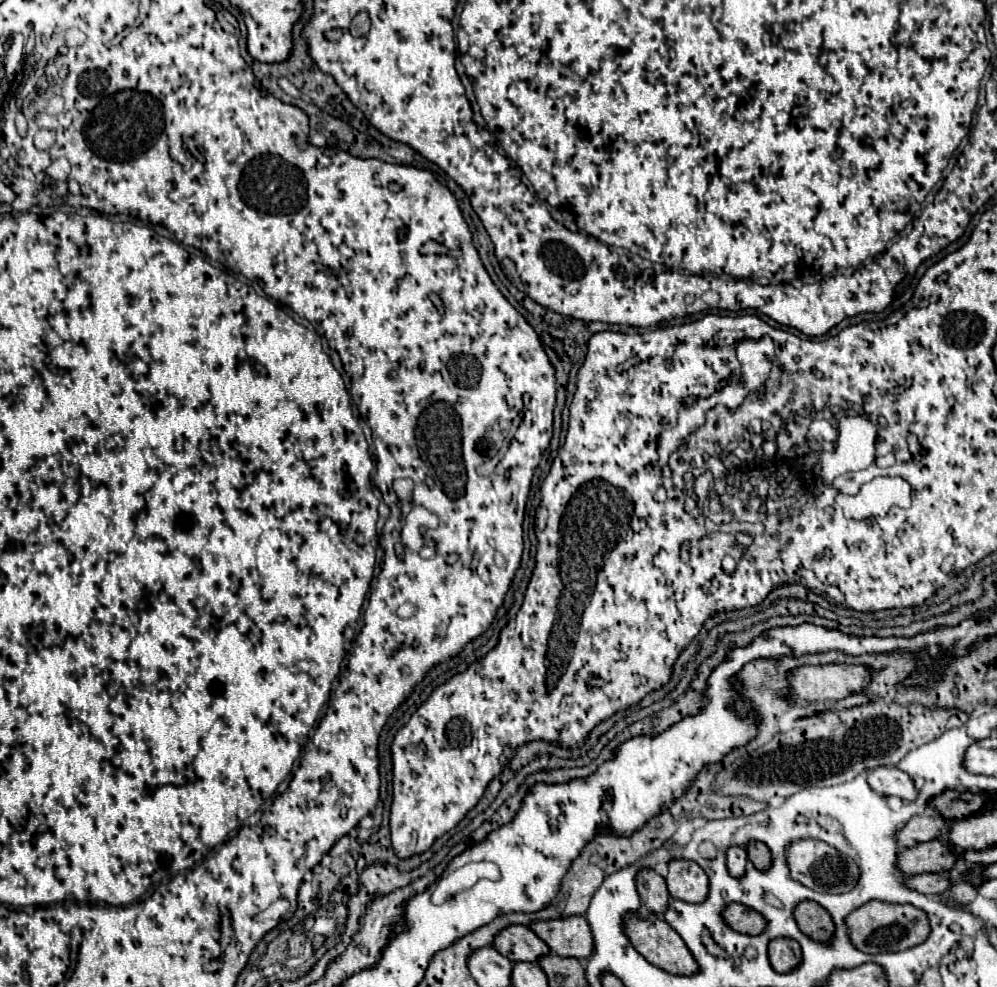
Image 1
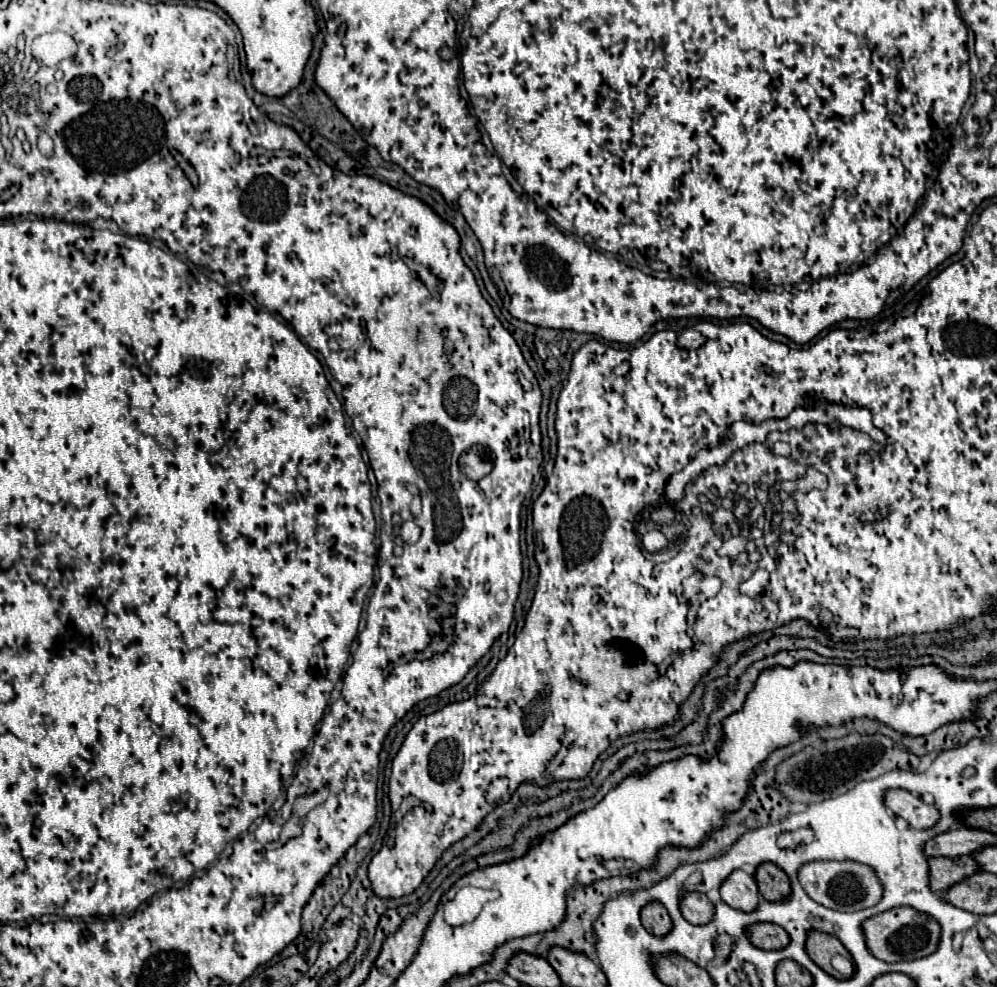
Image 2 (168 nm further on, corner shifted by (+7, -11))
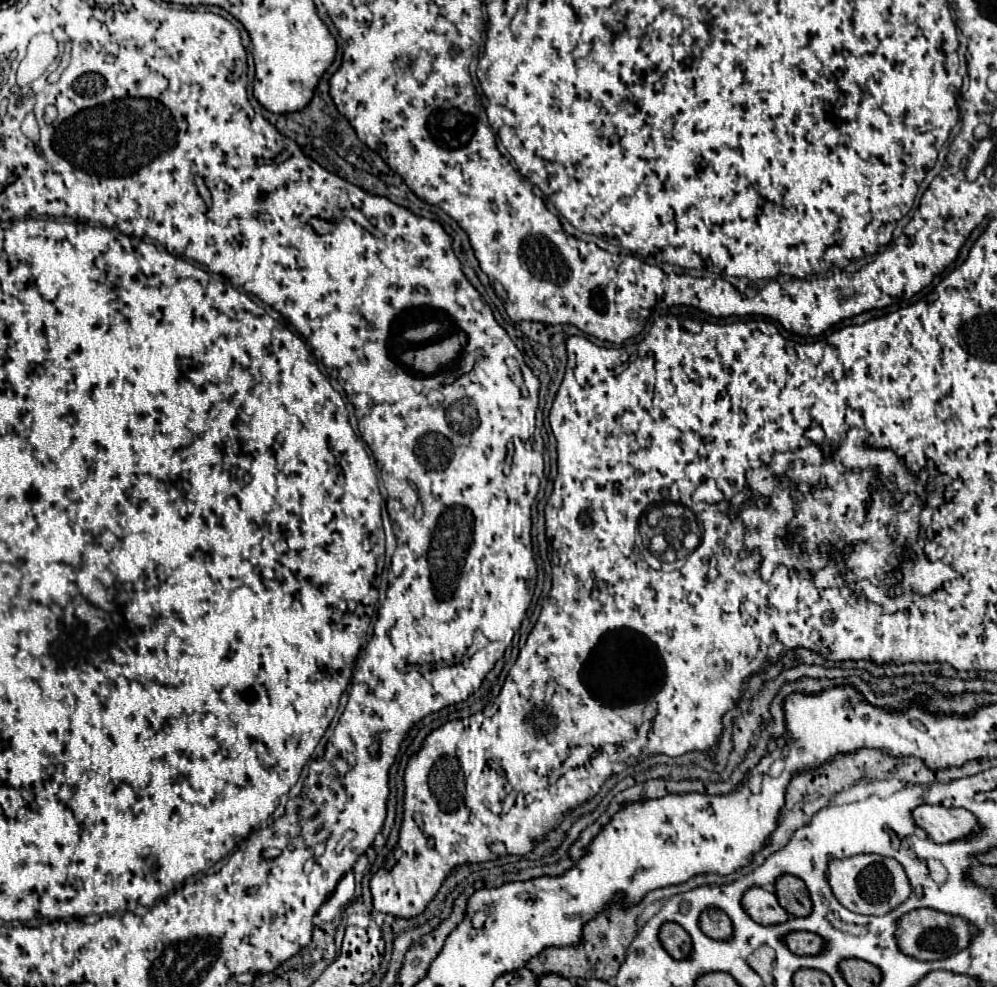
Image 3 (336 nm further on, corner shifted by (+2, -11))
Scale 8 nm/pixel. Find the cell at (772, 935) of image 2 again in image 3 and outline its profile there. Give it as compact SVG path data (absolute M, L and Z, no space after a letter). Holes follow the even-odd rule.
M797 931L787 937L787 947L797 955L819 955L825 949L825 941L817 933Z

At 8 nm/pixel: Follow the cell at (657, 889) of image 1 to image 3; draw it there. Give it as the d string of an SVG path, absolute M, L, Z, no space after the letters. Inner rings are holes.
M665 923L659 933L661 945L673 959L687 959L691 951L691 939L687 931L677 923Z

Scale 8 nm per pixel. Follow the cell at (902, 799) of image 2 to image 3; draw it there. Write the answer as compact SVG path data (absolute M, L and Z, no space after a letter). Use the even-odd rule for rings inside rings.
M919 805L913 811L917 827L925 829L935 843L951 843L981 831L977 817L967 809L947 809L941 805Z

